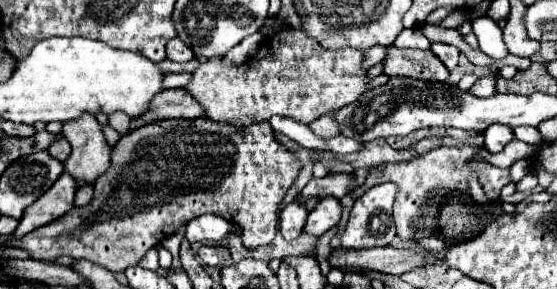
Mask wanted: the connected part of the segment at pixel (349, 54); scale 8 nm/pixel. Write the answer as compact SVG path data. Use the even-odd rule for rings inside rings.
M290 30L282 34L276 42L266 42L258 54L248 60L246 64L226 68L222 64L222 56L212 58L206 64L200 64L194 72L192 82L186 90L204 106L210 120L228 122L232 126L250 126L258 122L270 120L274 114L294 118L302 124L310 124L312 120L320 118L324 112L340 110L346 104L352 104L360 94L366 92L366 72L360 68L364 54L354 48L344 50L322 50L316 40L308 38L302 30Z

